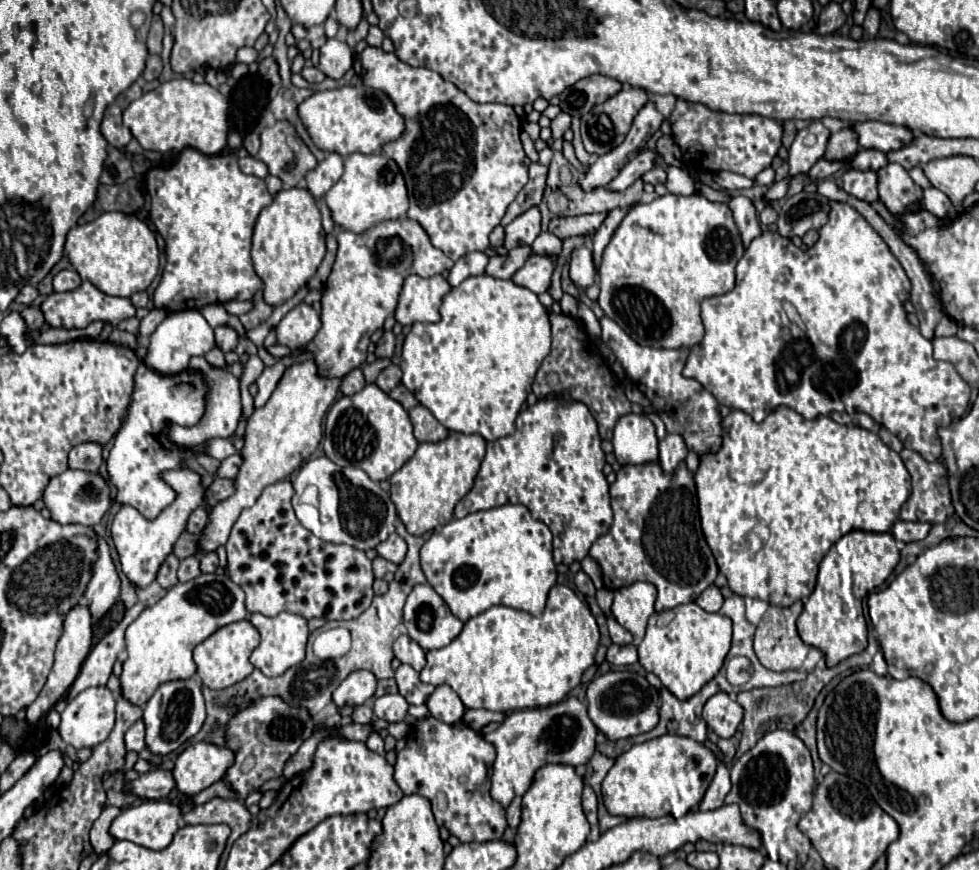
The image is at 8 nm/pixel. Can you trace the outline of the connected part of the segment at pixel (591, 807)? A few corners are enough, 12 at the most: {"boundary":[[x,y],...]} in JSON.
{"boundary":[[586,783],[582,793],[582,807],[592,831],[598,829],[596,795]]}

